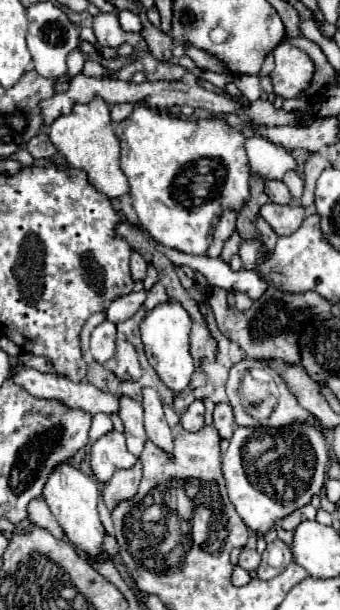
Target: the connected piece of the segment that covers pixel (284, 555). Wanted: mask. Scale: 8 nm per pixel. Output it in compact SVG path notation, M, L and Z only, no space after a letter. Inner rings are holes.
M274 540L272 544L266 546L266 550L262 552L262 562L260 568L256 570L258 578L262 580L270 580L278 574L282 574L282 570L294 560L292 550L282 542L282 540Z

